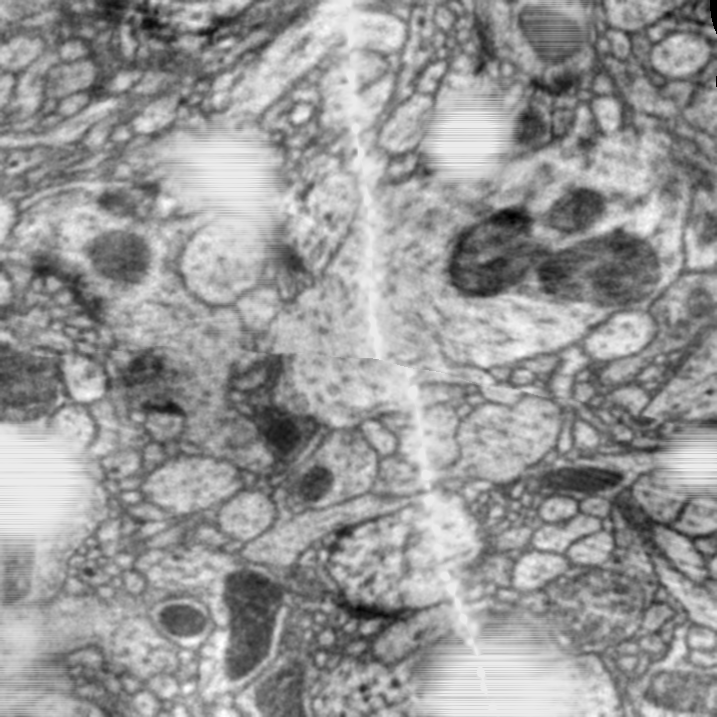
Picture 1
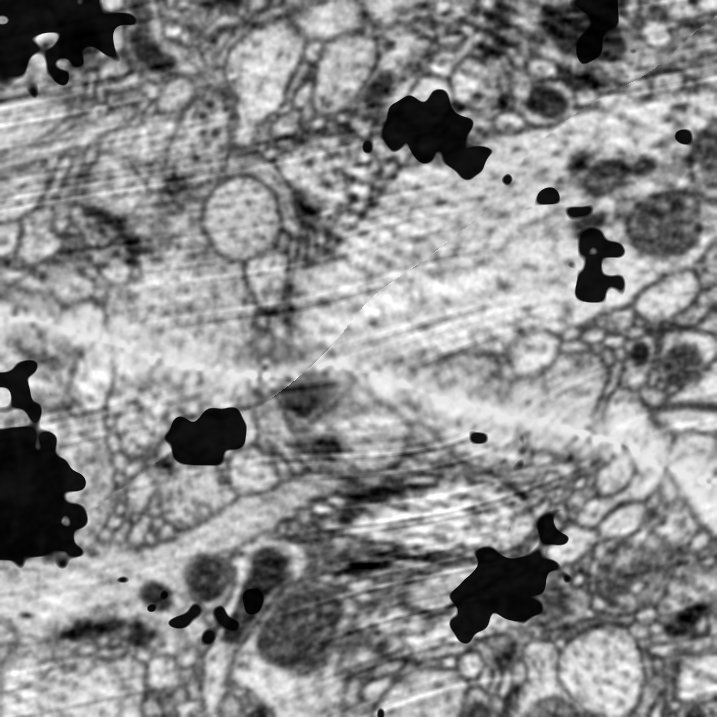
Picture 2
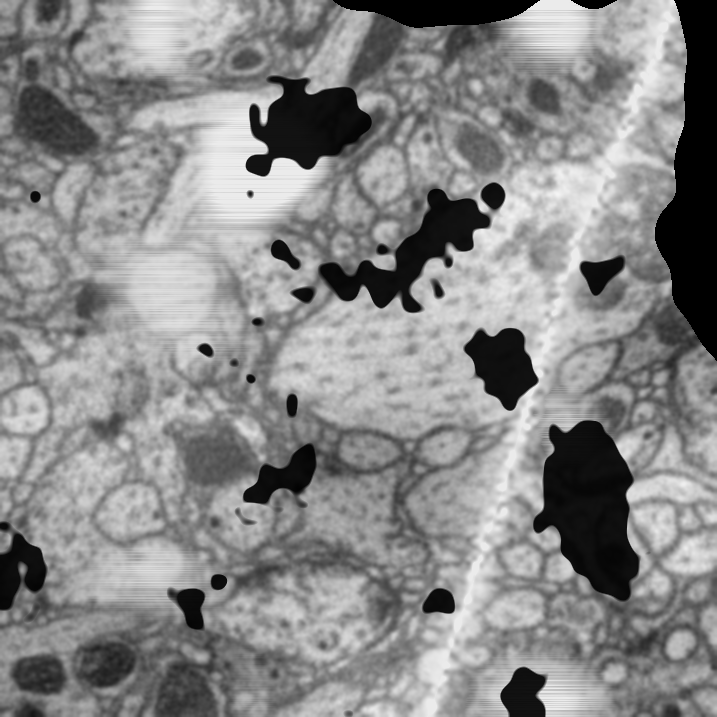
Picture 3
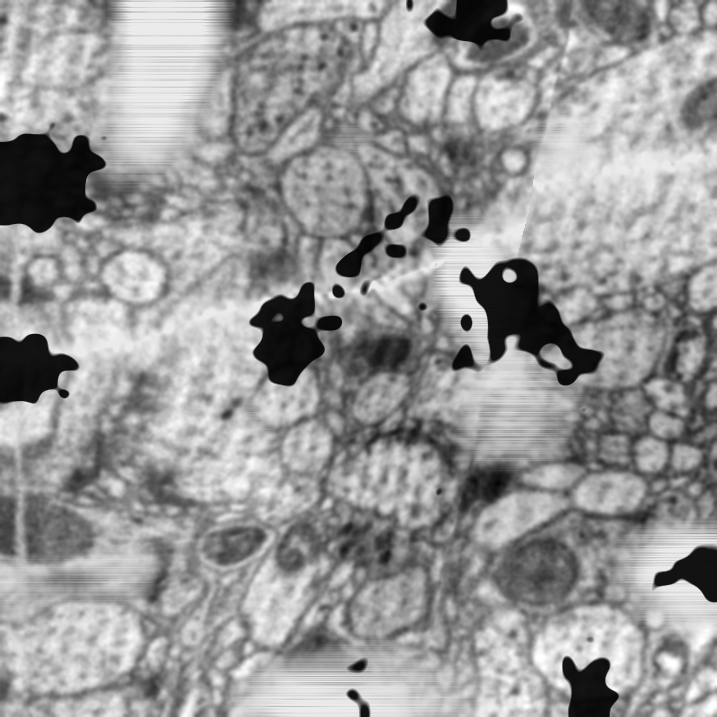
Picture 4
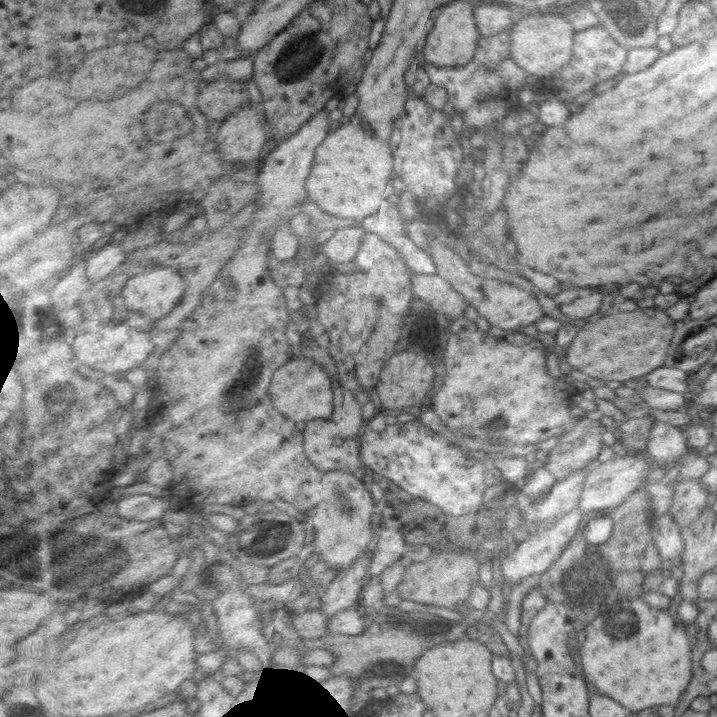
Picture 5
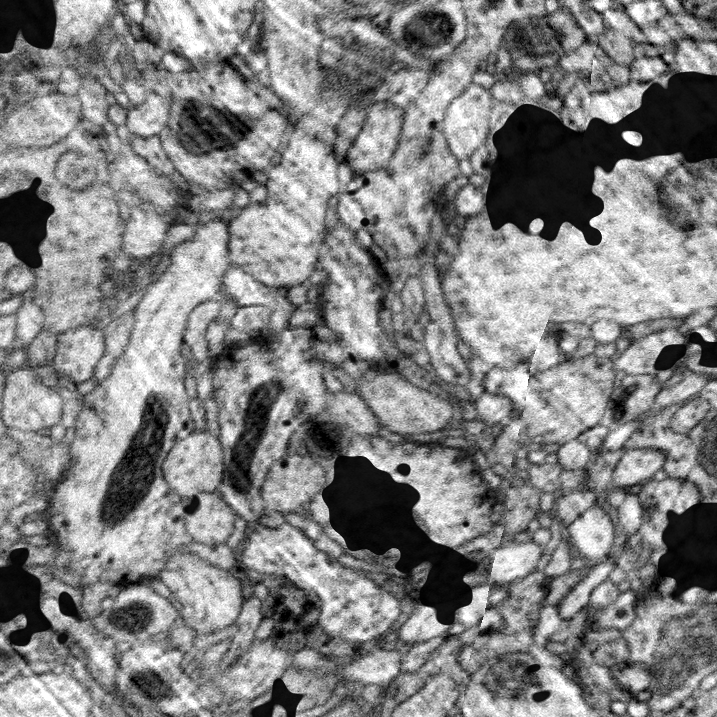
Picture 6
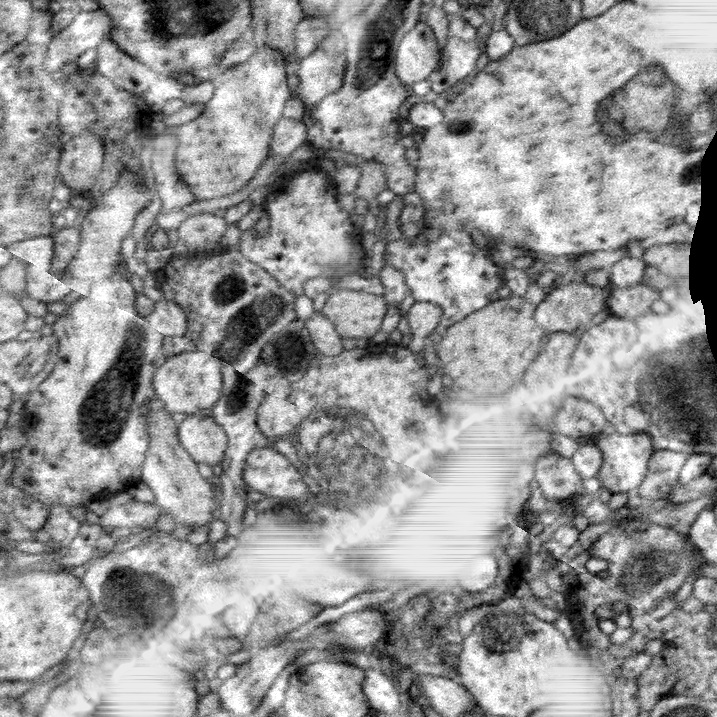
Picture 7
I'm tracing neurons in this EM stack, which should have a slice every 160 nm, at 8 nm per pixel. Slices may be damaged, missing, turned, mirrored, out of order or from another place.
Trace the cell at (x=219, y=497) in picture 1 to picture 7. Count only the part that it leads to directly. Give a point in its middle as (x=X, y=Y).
(x=188, y=382)

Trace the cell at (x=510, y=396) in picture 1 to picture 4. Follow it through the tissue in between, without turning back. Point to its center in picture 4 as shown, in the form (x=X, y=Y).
(x=570, y=308)

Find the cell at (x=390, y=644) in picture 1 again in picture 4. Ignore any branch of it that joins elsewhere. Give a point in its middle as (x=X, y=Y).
(x=382, y=608)

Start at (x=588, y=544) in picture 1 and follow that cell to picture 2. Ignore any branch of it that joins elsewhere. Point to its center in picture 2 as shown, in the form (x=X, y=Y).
(x=626, y=521)

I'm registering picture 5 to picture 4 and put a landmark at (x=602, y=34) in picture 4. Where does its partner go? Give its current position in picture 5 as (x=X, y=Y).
(x=618, y=44)

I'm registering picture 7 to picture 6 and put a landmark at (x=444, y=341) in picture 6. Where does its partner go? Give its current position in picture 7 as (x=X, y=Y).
(x=386, y=238)

